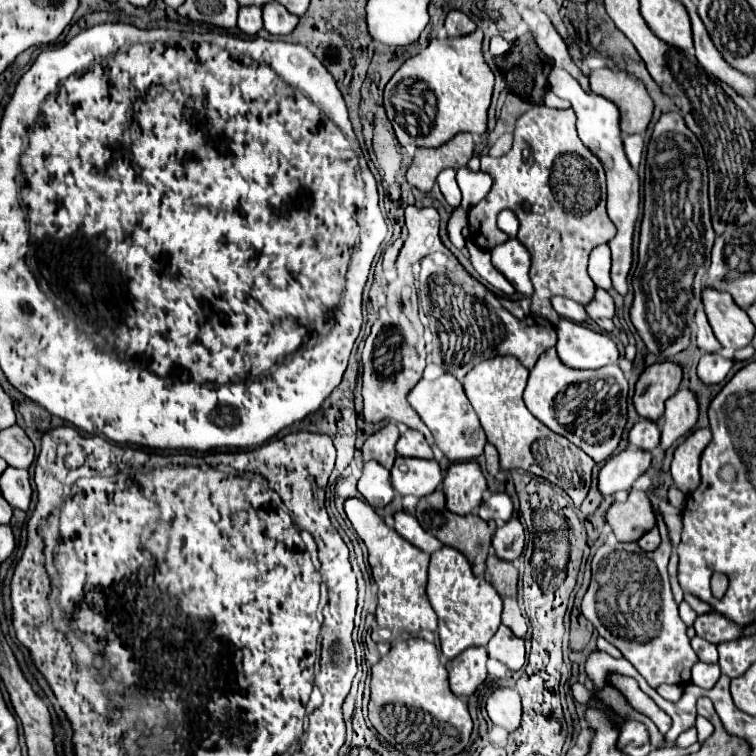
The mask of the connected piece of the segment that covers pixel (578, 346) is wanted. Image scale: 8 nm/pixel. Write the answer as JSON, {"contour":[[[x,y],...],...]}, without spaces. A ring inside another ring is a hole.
{"contour":[[[560,319],[556,329],[556,351],[564,365],[572,369],[600,369],[604,365],[616,363],[618,349],[608,335],[568,319]]]}

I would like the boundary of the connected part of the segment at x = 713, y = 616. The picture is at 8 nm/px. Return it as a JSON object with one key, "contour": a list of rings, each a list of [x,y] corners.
{"contour":[[[716,611],[700,615],[694,621],[694,629],[696,629],[696,635],[700,635],[702,639],[706,639],[714,645],[738,639],[738,637],[742,637],[742,631],[744,631],[742,625],[728,621],[728,617],[724,617],[722,613],[716,613]]]}

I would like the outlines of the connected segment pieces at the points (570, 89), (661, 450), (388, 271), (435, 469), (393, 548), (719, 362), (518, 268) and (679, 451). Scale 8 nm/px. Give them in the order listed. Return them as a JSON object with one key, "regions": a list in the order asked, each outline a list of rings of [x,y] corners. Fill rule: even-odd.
{"regions":[[[[552,69],[550,77],[550,91],[556,93],[562,99],[568,99],[572,103],[572,109],[576,111],[576,127],[578,127],[578,135],[582,139],[582,143],[602,161],[604,169],[606,169],[606,185],[608,185],[608,217],[612,219],[612,223],[616,225],[618,233],[616,237],[608,243],[610,251],[612,251],[612,269],[610,269],[610,277],[612,277],[612,287],[620,293],[626,295],[628,291],[628,271],[632,265],[632,231],[638,219],[638,211],[640,211],[640,179],[638,173],[630,167],[624,147],[622,147],[622,139],[620,139],[620,127],[618,127],[618,109],[612,101],[596,95],[596,93],[588,93],[580,87],[580,83],[564,69]]],[[[680,387],[678,393],[666,401],[666,411],[660,423],[662,439],[658,445],[658,455],[652,459],[652,469],[658,469],[662,465],[666,449],[672,447],[674,441],[684,437],[684,433],[688,433],[696,421],[698,421],[696,395],[686,387]]],[[[398,239],[398,241],[394,241],[394,243],[384,251],[384,255],[382,255],[382,269],[384,269],[384,275],[386,275],[388,279],[394,279],[394,275],[396,275],[394,261],[396,261],[396,257],[398,257],[400,247],[402,247],[402,241]]],[[[396,457],[396,463],[390,473],[392,485],[400,495],[416,495],[416,497],[426,497],[444,479],[440,465],[434,459]]],[[[346,499],[344,509],[352,527],[368,547],[368,563],[378,585],[378,627],[390,629],[392,633],[418,633],[422,629],[436,631],[436,613],[426,597],[426,569],[430,555],[404,541],[404,537],[390,529],[366,501]]],[[[720,353],[702,355],[698,363],[698,377],[704,385],[718,385],[726,379],[732,367],[732,359],[724,359]]],[[[510,237],[506,243],[496,245],[492,251],[492,265],[512,283],[512,287],[520,293],[520,289],[532,289],[528,269],[530,269],[530,253]]],[[[696,429],[692,435],[688,435],[674,451],[672,459],[672,479],[676,487],[688,495],[700,485],[700,455],[704,447],[710,443],[712,433],[710,429]]]]}

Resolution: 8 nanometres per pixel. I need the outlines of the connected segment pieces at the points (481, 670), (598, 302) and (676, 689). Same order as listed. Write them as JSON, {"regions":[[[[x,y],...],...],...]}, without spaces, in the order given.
{"regions":[[[[472,647],[446,663],[450,689],[458,697],[470,697],[486,679],[486,647]]],[[[596,291],[594,299],[590,301],[590,305],[586,307],[586,313],[590,319],[600,319],[600,317],[608,317],[612,319],[614,317],[614,301],[612,297],[606,293],[606,291]]],[[[660,685],[656,691],[668,701],[678,701],[682,695],[682,685]]]]}

